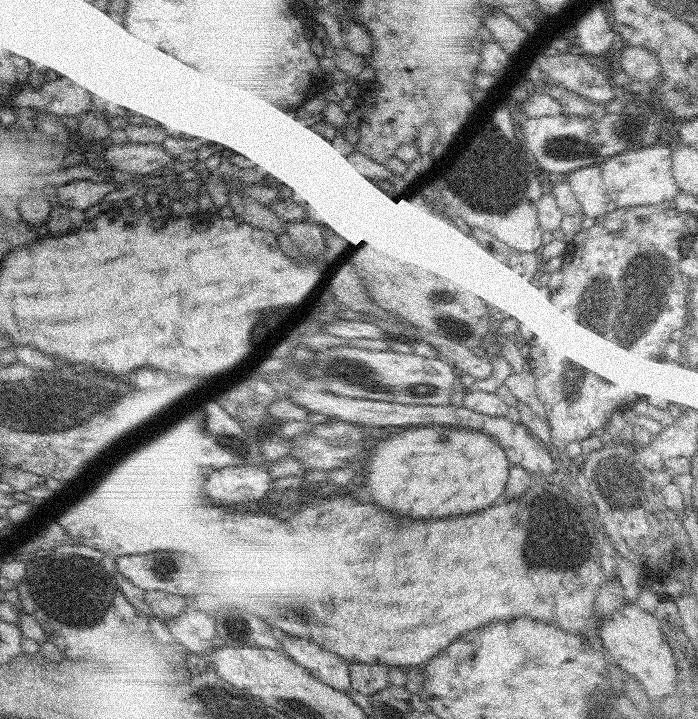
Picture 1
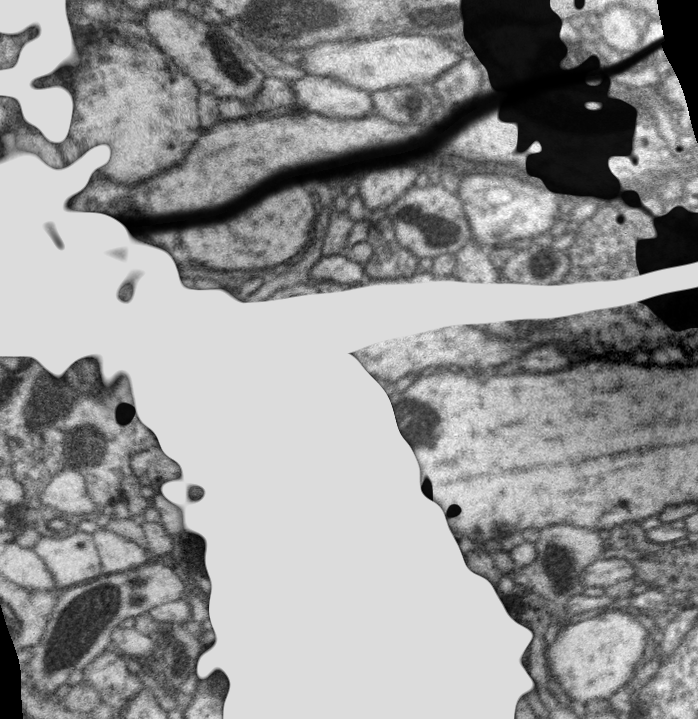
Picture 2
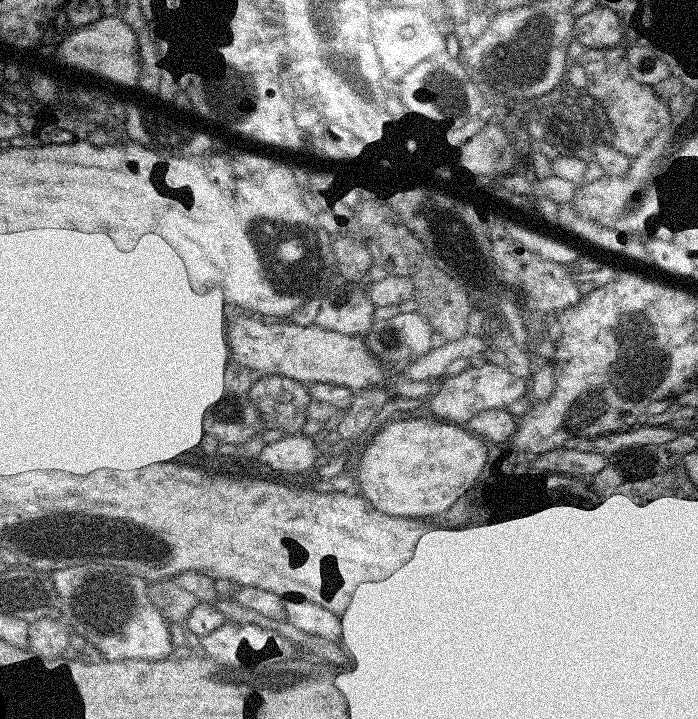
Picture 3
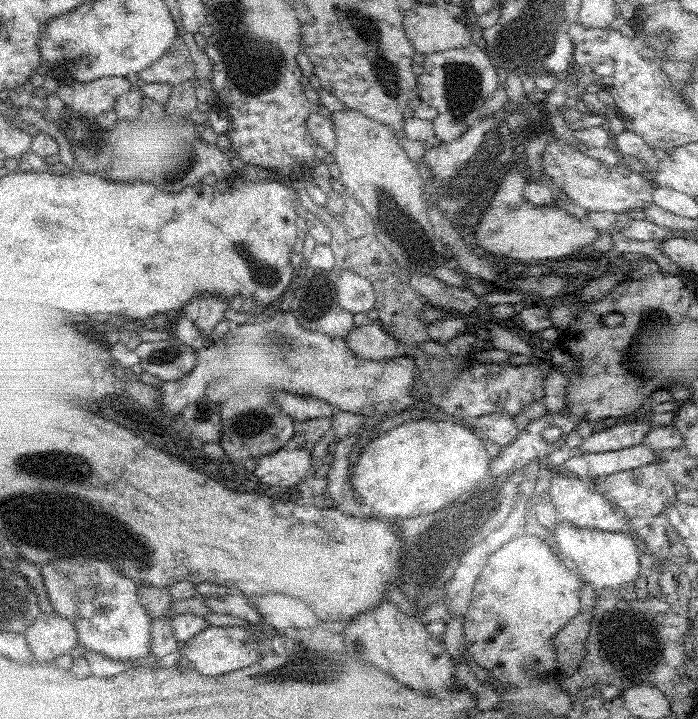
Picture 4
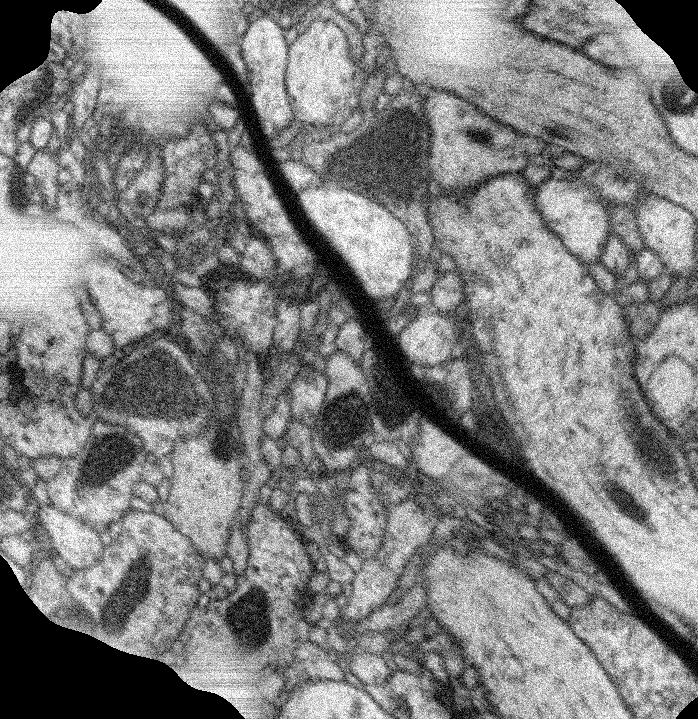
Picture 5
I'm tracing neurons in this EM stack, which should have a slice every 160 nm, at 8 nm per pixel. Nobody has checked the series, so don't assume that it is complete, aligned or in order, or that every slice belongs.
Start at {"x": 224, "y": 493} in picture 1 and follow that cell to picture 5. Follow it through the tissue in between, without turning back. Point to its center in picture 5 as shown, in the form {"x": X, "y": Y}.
{"x": 426, "y": 338}

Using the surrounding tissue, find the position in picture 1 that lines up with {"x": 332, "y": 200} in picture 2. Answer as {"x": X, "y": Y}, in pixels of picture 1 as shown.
{"x": 327, "y": 470}

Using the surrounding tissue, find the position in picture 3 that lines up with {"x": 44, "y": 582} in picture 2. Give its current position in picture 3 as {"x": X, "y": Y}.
{"x": 676, "y": 241}

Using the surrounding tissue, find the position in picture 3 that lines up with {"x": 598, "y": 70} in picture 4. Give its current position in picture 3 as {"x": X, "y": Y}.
{"x": 604, "y": 80}

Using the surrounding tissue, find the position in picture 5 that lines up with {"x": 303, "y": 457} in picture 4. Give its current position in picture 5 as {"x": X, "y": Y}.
{"x": 415, "y": 334}

